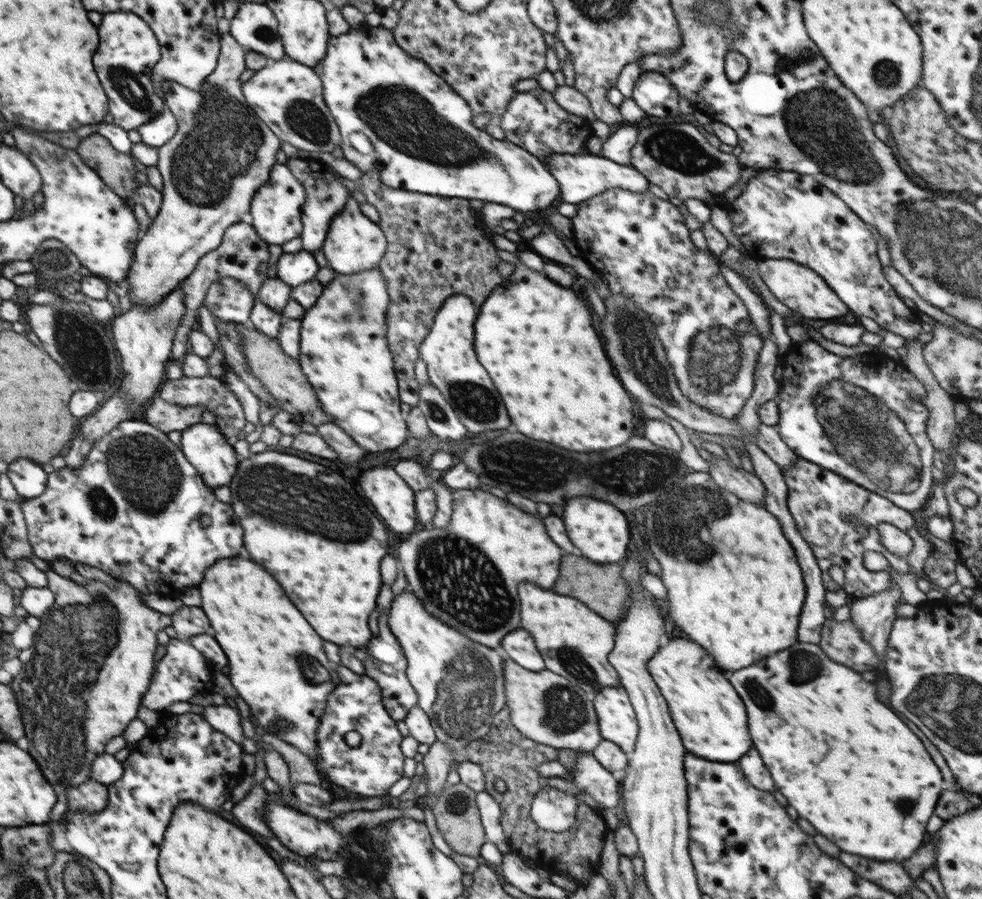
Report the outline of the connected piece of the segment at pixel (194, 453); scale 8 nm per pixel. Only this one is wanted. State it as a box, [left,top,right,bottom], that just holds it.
[181,423,239,490]

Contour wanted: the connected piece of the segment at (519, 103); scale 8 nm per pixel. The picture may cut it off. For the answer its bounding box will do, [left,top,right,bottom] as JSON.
[497,87,594,162]

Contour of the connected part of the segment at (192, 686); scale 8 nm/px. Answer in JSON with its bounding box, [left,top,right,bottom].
[141,638,214,713]

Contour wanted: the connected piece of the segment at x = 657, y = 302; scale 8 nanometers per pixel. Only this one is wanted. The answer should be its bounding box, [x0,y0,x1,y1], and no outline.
[572,188,764,418]

